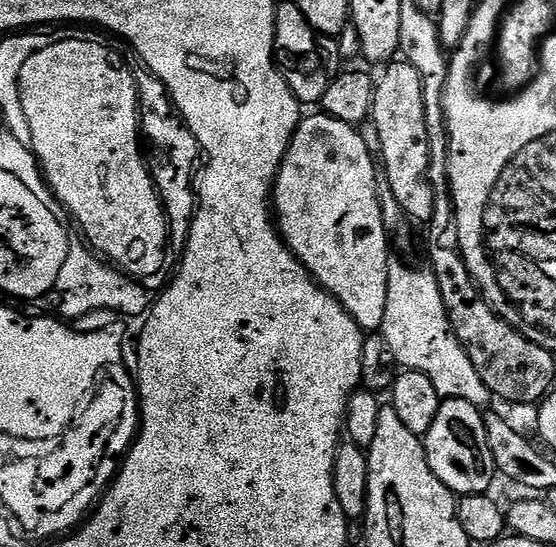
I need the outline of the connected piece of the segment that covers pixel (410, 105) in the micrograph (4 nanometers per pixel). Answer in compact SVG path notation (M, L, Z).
M389 63L383 69L384 77L375 81L370 119L378 126L382 148L380 160L398 206L409 221L428 222L434 214L434 190L428 177L430 142L426 138L426 106L422 78L418 78L418 70L414 70L412 64L396 63Z

